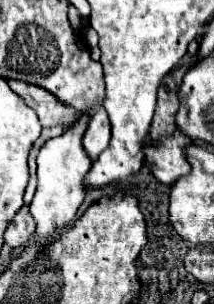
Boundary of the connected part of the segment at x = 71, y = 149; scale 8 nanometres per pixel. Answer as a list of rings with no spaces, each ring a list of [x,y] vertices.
[[[90,115],[80,117],[80,121],[74,123],[68,131],[64,131],[60,137],[50,139],[42,145],[38,153],[38,187],[36,195],[30,203],[30,213],[36,221],[36,235],[38,237],[54,237],[68,227],[76,219],[78,207],[84,201],[84,187],[82,179],[90,171],[92,161],[88,159],[84,147],[82,147],[82,135],[86,131]]]

